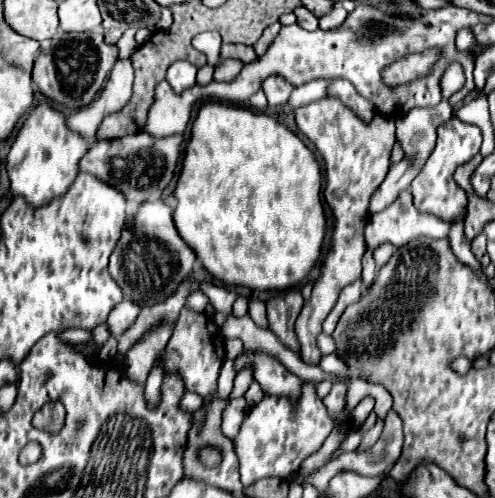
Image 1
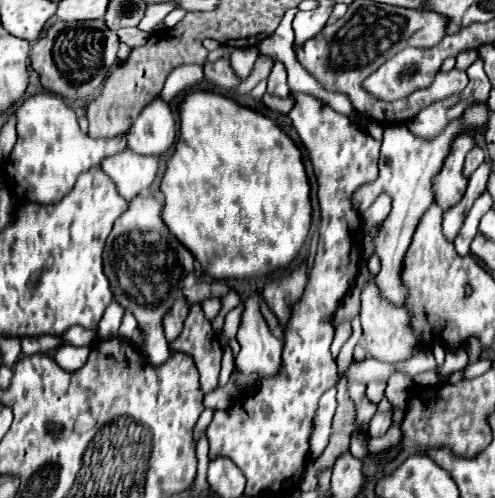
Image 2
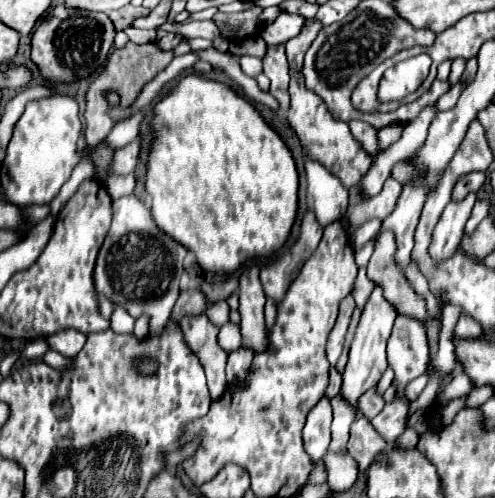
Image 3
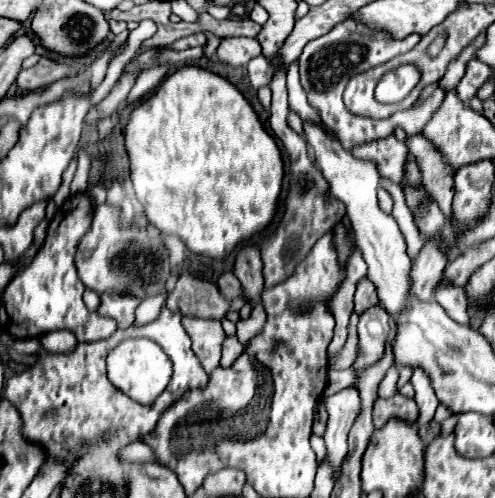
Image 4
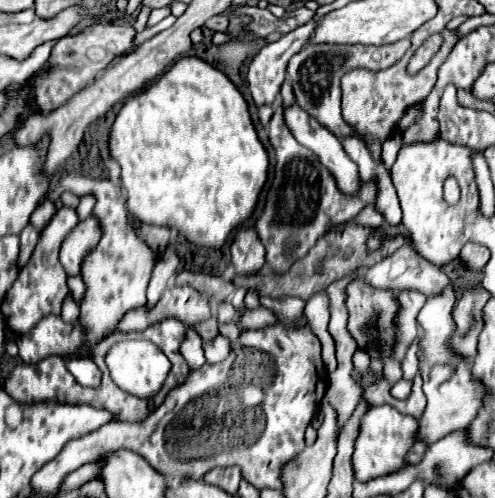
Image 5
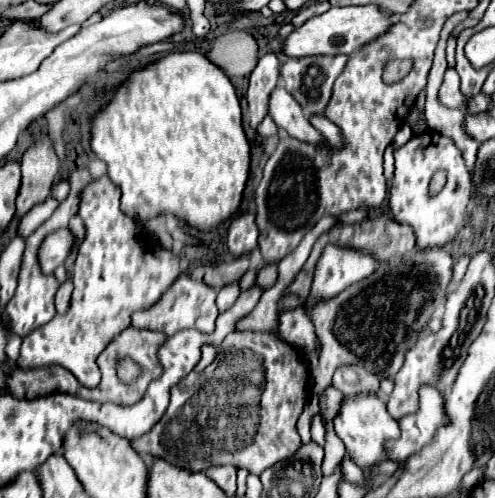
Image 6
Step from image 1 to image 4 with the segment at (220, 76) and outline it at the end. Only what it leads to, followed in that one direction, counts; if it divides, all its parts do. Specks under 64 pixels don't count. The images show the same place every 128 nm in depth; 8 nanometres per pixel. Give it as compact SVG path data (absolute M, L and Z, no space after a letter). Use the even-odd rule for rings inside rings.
M256 56L248 62L248 78L254 88L268 86L272 80L272 64L264 60L264 56Z

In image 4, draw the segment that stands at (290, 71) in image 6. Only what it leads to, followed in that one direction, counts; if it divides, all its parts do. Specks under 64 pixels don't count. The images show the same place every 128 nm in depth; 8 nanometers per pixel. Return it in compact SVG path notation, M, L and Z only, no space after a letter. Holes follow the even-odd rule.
M344 20L340 24L336 24L326 36L320 36L320 38L314 38L312 42L306 44L304 52L300 54L298 62L300 62L300 80L302 80L302 88L306 90L306 96L308 96L308 102L320 110L320 116L322 116L322 122L334 130L334 134L338 136L340 144L348 150L352 150L356 144L362 144L362 142L372 142L372 140L378 140L378 138L386 138L394 132L396 126L402 126L410 136L412 134L418 134L422 132L424 124L432 118L432 112L436 112L436 108L442 104L444 100L444 92L442 88L434 88L434 92L424 100L420 102L418 106L410 106L408 110L400 110L396 114L392 114L390 118L384 118L384 120L374 120L374 118L362 118L362 116L356 116L356 114L350 114L344 106L344 100L342 100L342 94L344 94L344 88L348 84L348 80L354 76L354 74L360 74L360 72L366 72L368 68L372 66L378 66L378 64L384 64L388 60L392 60L394 56L398 54L404 54L408 50L412 50L418 42L420 42L420 34L410 34L402 40L396 40L392 38L388 32L384 30L372 30L368 28L366 24L358 22L358 20Z

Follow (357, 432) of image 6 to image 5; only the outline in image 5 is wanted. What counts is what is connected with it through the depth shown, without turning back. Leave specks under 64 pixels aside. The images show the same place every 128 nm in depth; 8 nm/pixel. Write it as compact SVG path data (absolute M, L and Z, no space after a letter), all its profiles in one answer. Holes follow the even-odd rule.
M372 406L364 416L360 434L356 440L356 450L352 456L354 472L358 482L368 482L378 476L392 474L406 466L406 454L416 444L418 436L418 420L410 414L402 414L392 406Z

